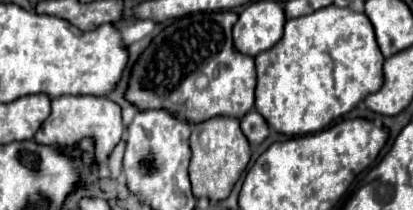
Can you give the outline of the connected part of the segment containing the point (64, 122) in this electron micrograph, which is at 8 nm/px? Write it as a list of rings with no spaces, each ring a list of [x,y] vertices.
[[[62,95],[52,101],[52,113],[38,129],[34,141],[40,145],[66,147],[66,149],[70,149],[66,153],[80,159],[82,151],[76,149],[76,145],[82,139],[92,137],[94,139],[94,159],[98,165],[102,165],[110,157],[110,153],[114,151],[118,141],[122,139],[122,131],[124,131],[124,125],[122,125],[120,107],[114,101],[110,101],[106,97],[94,97],[94,95],[76,95],[76,97]]]

